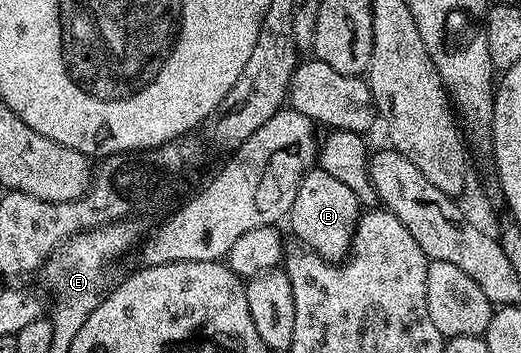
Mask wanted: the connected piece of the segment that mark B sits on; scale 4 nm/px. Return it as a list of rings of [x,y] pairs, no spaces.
[[[312,169],[300,181],[300,189],[296,189],[296,201],[290,206],[288,224],[301,246],[314,251],[321,259],[341,261],[349,256],[359,218],[360,204],[352,189],[336,181],[336,177],[328,177],[321,169]]]

